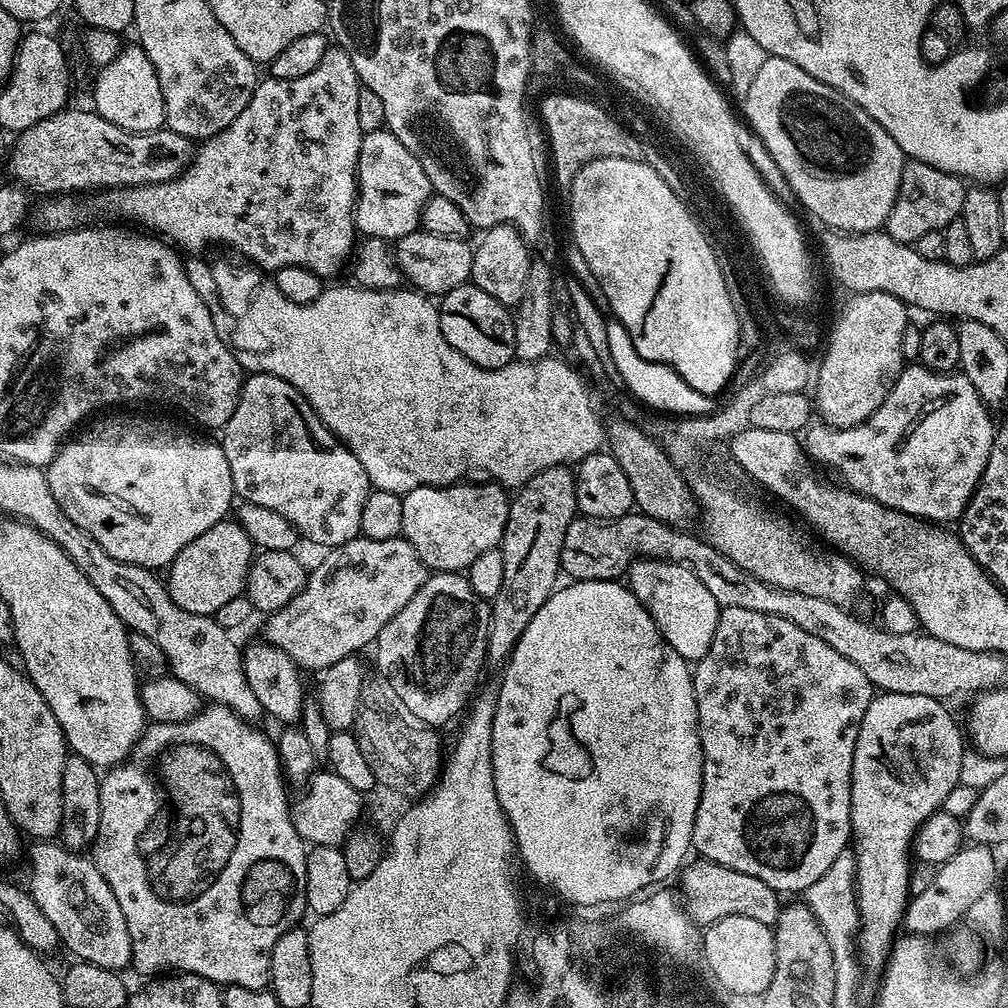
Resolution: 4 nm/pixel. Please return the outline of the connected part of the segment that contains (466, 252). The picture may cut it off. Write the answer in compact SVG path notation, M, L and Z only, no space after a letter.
M423 230L408 231L394 244L394 255L401 277L415 291L425 293L432 298L443 296L445 292L457 288L459 284L469 283L472 278L474 248L471 243L467 244L468 242L464 238L442 238L438 234L430 234Z

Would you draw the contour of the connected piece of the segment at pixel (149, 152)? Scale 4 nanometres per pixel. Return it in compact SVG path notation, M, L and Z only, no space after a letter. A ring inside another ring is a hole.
M65 107L50 118L42 118L42 122L30 126L15 137L10 148L10 159L7 161L8 172L12 175L9 177L15 183L33 193L45 192L45 197L54 198L59 194L84 192L87 188L133 188L139 184L166 182L181 176L192 162L193 141L166 126L153 132L131 132L122 130L122 126L114 126L114 122L106 122L106 118L102 118L94 110L88 109L87 112L84 108L72 107Z

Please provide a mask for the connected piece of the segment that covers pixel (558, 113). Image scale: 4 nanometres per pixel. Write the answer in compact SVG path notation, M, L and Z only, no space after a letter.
M550 99L538 111L544 119L544 128L548 131L548 144L552 147L552 164L556 167L556 180L564 186L571 185L573 178L583 164L598 158L629 158L637 156L639 149L636 141L629 139L621 128L603 112L580 100Z

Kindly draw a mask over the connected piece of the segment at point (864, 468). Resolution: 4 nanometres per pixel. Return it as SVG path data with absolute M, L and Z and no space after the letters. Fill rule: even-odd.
M912 362L900 371L900 376L886 394L882 406L878 406L878 410L874 410L874 414L870 414L870 418L866 418L860 424L855 424L849 428L829 428L823 422L813 423L803 433L802 443L804 451L808 453L809 457L817 465L825 464L830 471L837 472L840 475L838 480L843 487L851 488L853 492L860 492L863 496L869 496L870 499L876 500L882 506L893 508L899 512L905 512L908 516L917 517L925 522L948 522L944 520L956 522L963 516L966 506L970 502L970 498L974 494L974 490L986 470L986 462L990 458L990 450L996 437L997 425L994 423L994 420L992 424L992 416L988 412L991 412L989 405L982 402L978 390L974 390L974 382L970 382L970 378L966 378L963 372L959 370L935 372L935 370L928 368L922 363Z

